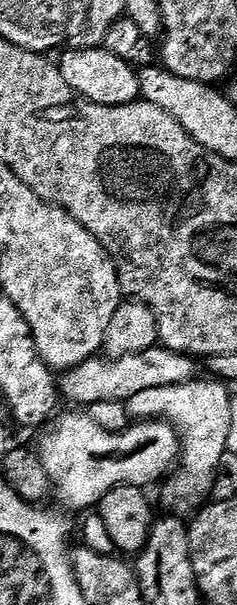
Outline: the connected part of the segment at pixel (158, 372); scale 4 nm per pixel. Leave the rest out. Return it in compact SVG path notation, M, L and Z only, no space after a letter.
M162 345L114 360L108 357L96 357L66 370L60 380L59 391L64 398L66 396L79 404L76 405L79 407L88 407L99 402L124 401L127 403L142 391L194 380L198 376L196 363L198 364L192 356L172 352Z

